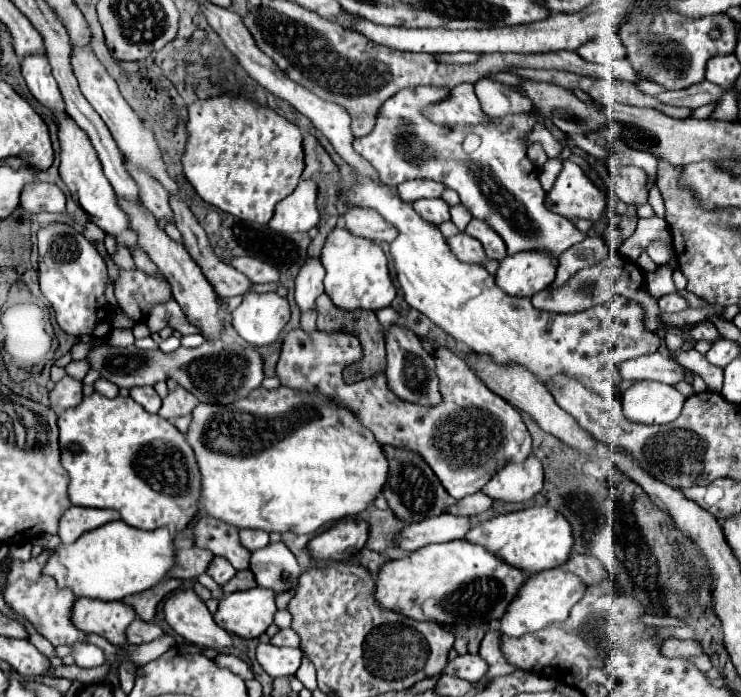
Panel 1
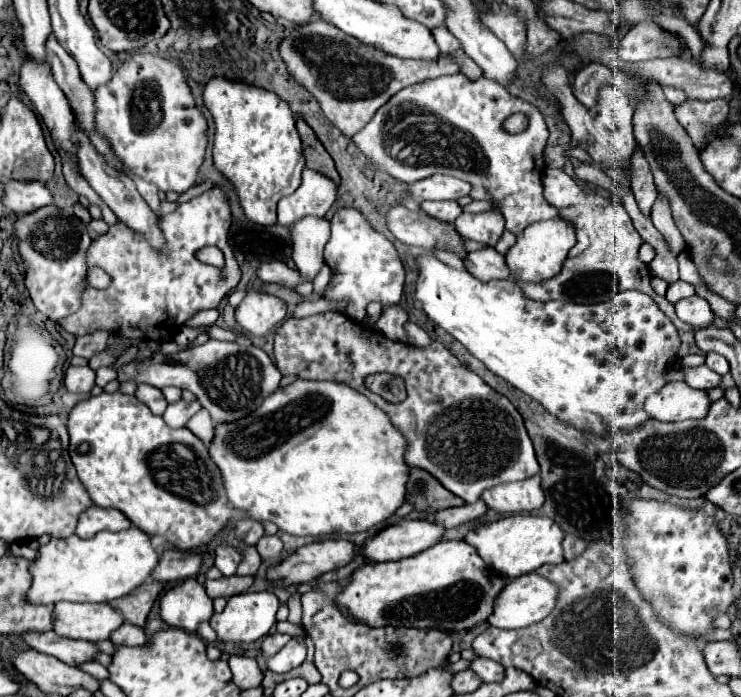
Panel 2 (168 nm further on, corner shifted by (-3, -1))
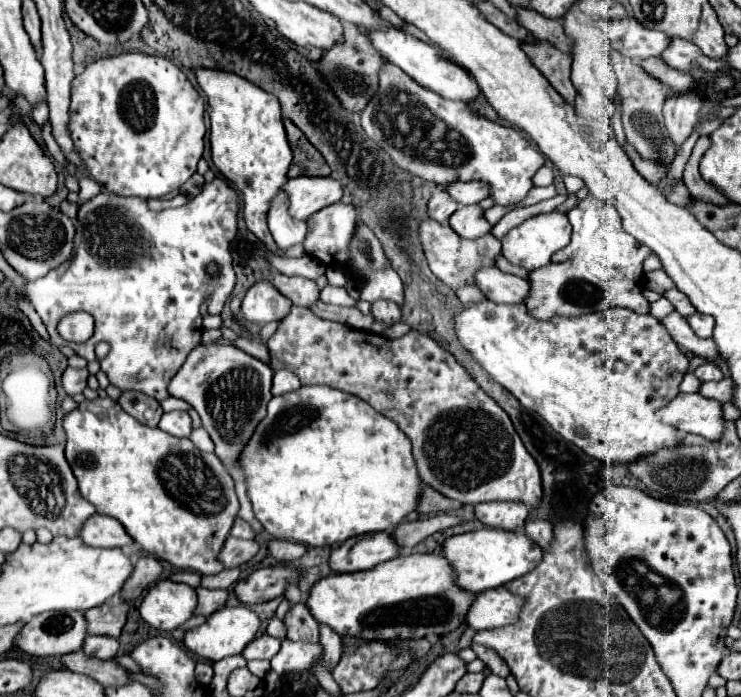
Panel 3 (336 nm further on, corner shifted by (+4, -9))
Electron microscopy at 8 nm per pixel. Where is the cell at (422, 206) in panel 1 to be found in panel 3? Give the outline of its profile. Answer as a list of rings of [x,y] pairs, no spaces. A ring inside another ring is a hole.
[[[437,184],[433,190],[433,196],[429,200],[429,216],[437,222],[447,222],[449,216],[459,208],[459,204],[449,196],[449,192],[445,190],[445,186]]]

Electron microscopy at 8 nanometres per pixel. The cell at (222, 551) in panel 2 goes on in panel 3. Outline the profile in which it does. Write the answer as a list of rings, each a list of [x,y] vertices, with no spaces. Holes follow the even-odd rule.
[[[229,536],[219,554],[219,560],[225,564],[225,568],[237,568],[249,562],[257,552],[259,552],[259,544],[255,540],[241,540]]]

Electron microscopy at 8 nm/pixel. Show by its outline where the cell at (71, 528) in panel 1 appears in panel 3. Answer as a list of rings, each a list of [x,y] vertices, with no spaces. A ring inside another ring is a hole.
[[[93,514],[85,522],[81,530],[81,538],[89,546],[101,546],[101,548],[125,548],[133,544],[133,538],[129,538],[121,522],[101,514]]]

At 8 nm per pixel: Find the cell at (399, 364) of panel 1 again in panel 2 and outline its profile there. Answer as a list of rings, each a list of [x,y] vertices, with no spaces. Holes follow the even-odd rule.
[[[388,306],[384,308],[380,320],[376,322],[376,328],[390,338],[392,342],[402,342],[402,344],[410,344],[408,342],[408,334],[404,324],[408,322],[408,314],[400,308],[400,306]]]

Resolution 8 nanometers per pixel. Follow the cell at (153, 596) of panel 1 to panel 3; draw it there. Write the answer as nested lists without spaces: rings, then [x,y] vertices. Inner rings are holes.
[[[113,596],[103,606],[95,606],[93,610],[85,610],[85,622],[87,622],[87,634],[91,636],[111,636],[119,638],[121,628],[125,626],[129,604],[121,600],[121,596]]]

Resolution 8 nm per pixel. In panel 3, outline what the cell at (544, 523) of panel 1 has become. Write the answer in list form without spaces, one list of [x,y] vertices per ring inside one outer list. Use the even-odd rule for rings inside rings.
[[[481,528],[447,538],[441,544],[441,556],[453,566],[455,584],[467,592],[481,592],[503,586],[513,578],[523,576],[541,560],[541,548],[531,542],[523,532],[505,532],[497,528]]]

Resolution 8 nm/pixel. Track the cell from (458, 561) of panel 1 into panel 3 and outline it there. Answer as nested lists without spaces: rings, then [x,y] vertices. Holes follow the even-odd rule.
[[[409,554],[395,556],[389,562],[381,562],[369,570],[349,574],[329,574],[313,584],[305,606],[319,624],[327,624],[339,636],[357,636],[367,640],[395,640],[395,638],[427,638],[431,634],[441,636],[465,622],[465,614],[475,594],[461,590],[453,582],[453,570],[439,554]]]

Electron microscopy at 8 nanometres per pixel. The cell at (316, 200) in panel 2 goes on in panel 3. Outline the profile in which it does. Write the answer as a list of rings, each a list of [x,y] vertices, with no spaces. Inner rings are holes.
[[[299,176],[291,178],[283,188],[289,194],[289,214],[297,220],[309,218],[309,214],[339,202],[343,196],[341,184],[331,176]]]

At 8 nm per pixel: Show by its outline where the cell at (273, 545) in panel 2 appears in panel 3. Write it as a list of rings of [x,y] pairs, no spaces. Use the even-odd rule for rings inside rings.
[[[201,344],[187,356],[185,364],[179,368],[179,372],[169,382],[169,394],[175,398],[181,398],[189,402],[197,414],[203,420],[203,428],[209,432],[211,440],[215,442],[215,454],[225,464],[227,472],[235,480],[235,490],[241,502],[239,518],[247,520],[255,532],[263,532],[263,526],[255,520],[251,502],[247,496],[245,486],[245,474],[241,468],[237,468],[241,450],[249,442],[251,434],[257,428],[257,422],[261,422],[267,414],[267,404],[273,398],[271,394],[271,378],[273,370],[239,350],[231,344]]]

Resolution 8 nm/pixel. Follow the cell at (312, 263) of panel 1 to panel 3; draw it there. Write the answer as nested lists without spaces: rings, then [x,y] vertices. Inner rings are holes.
[[[281,188],[277,192],[277,198],[271,200],[269,210],[267,210],[269,232],[273,234],[273,238],[275,238],[275,242],[277,242],[277,246],[281,250],[303,242],[303,238],[307,234],[305,222],[291,218],[289,212],[287,212],[287,208],[289,208],[289,198],[287,198],[285,190]]]

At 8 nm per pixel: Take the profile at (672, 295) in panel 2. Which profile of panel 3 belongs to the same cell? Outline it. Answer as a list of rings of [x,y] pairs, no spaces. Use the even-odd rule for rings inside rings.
[[[659,298],[657,302],[651,302],[651,304],[649,304],[649,312],[651,312],[655,318],[663,318],[663,316],[667,316],[671,310],[675,310],[675,308],[671,306],[671,302],[669,302],[667,298]]]

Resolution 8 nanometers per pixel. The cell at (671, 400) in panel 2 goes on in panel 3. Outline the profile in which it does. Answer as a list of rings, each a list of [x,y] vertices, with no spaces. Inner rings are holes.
[[[679,394],[669,406],[657,412],[657,418],[713,442],[721,440],[725,432],[723,406],[701,394]]]

